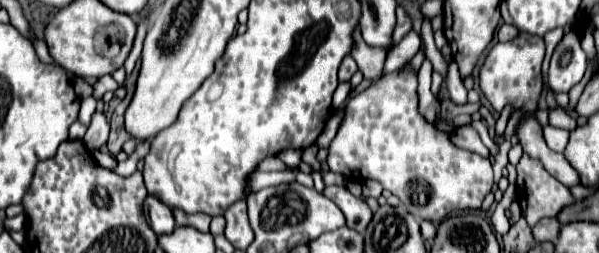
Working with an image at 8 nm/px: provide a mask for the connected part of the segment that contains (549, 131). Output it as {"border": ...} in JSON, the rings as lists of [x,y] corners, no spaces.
{"border":[[[546,125],[542,131],[544,131],[544,141],[546,141],[546,145],[548,145],[552,151],[564,151],[564,149],[566,149],[570,131],[558,129],[558,127],[550,127],[550,125]]]}

